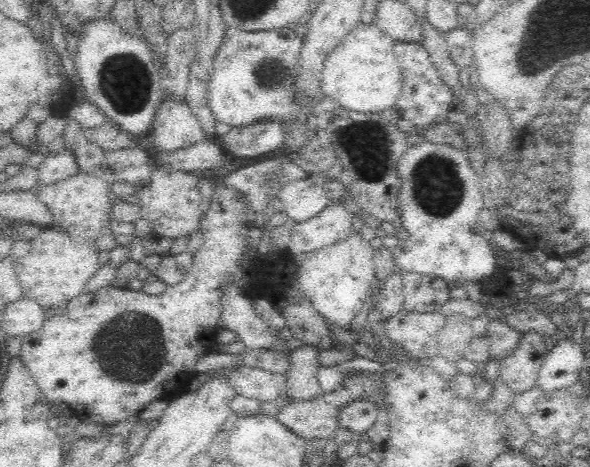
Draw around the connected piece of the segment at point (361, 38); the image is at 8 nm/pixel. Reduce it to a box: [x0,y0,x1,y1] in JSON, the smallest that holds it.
[321,21,402,115]

